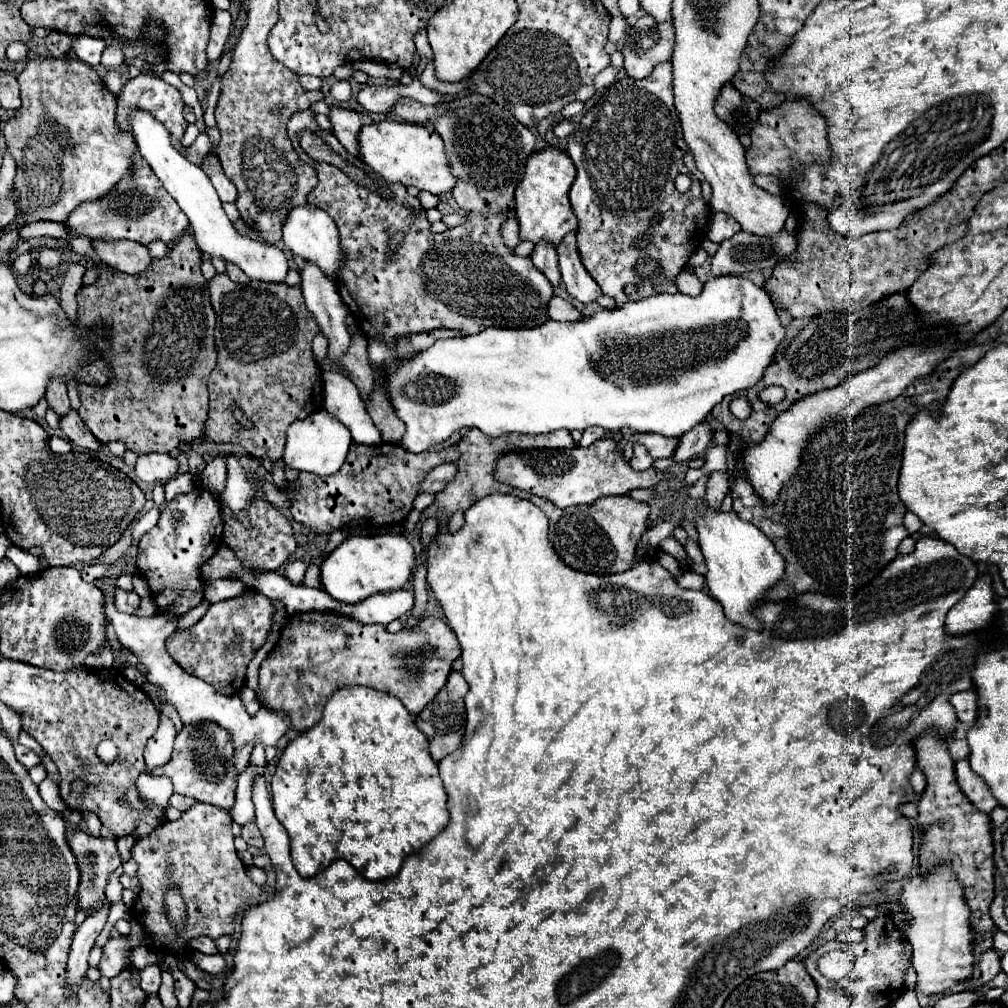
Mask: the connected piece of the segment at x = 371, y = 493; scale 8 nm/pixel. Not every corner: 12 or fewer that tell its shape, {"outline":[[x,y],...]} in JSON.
{"outline":[[352,444],[332,476],[286,488],[312,532],[402,524],[458,452]]}

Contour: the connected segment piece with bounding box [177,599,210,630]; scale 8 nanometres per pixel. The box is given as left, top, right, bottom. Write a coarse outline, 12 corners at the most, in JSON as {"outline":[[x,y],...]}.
{"outline":[[210,603],[200,605],[179,618],[177,629],[184,630],[196,624],[207,612]]}

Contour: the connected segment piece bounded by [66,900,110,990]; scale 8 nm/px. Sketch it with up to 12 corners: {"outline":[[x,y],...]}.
{"outline":[[110,902],[88,916],[74,934],[66,984],[76,990],[86,978],[88,956],[106,924]]}

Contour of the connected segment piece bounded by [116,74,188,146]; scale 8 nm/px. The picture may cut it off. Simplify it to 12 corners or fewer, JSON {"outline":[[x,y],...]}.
{"outline":[[140,74],[118,96],[116,122],[128,130],[128,112],[152,112],[172,144],[188,126],[180,92],[160,76]]}

